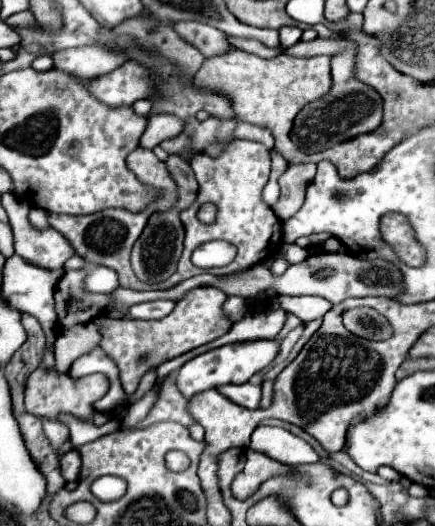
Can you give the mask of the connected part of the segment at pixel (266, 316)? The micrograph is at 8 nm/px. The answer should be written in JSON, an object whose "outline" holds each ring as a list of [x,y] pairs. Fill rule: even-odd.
{"outline":[[[267,309],[267,311],[247,311],[245,317],[237,323],[233,323],[233,327],[229,329],[229,333],[225,333],[223,337],[201,345],[199,351],[205,353],[209,349],[217,349],[221,345],[227,343],[239,343],[239,341],[253,341],[253,339],[273,339],[281,327],[283,327],[283,319],[285,319],[285,311],[283,309]]]}

